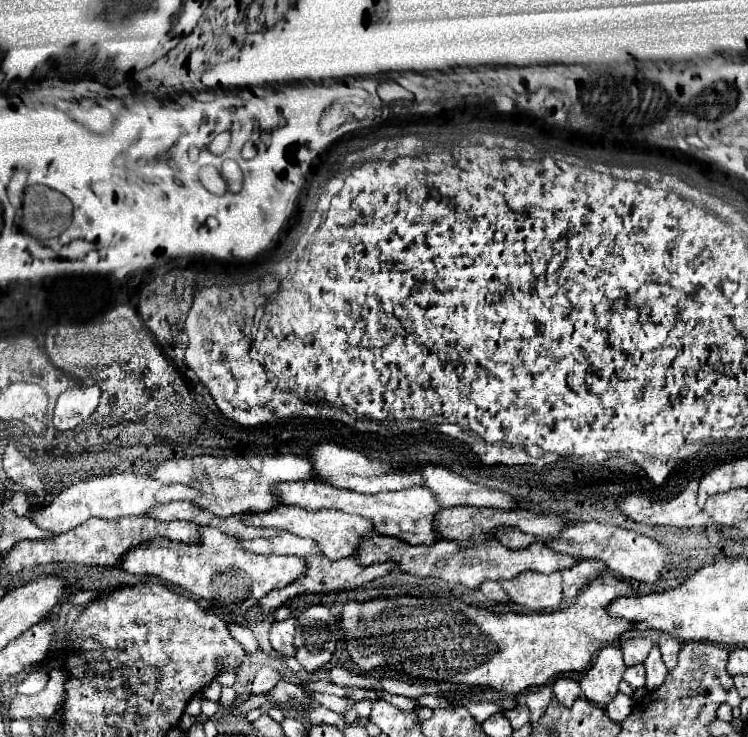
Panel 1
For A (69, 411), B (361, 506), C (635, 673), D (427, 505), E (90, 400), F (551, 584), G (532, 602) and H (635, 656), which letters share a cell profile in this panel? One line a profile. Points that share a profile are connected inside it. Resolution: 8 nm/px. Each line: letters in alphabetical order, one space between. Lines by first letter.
A E
B D
C
F G
H

